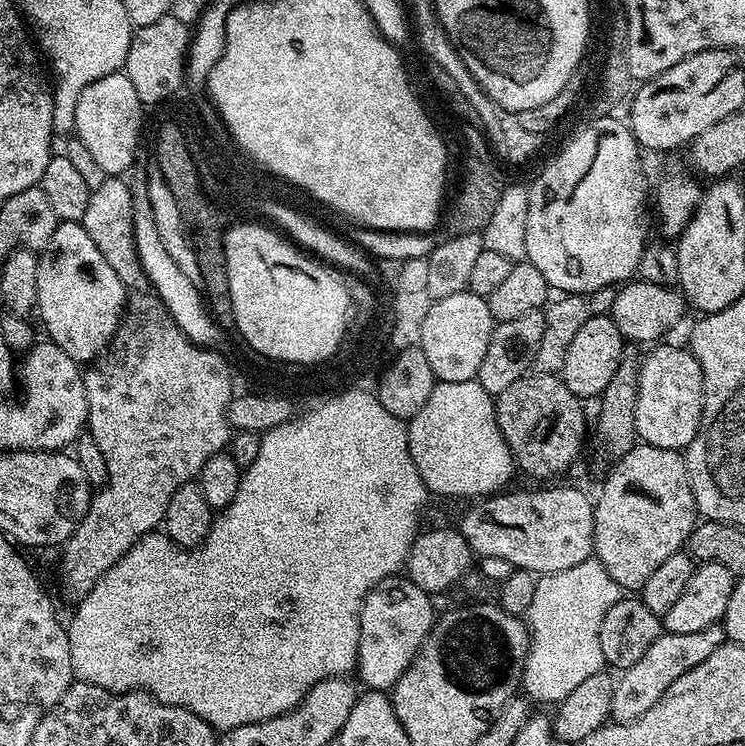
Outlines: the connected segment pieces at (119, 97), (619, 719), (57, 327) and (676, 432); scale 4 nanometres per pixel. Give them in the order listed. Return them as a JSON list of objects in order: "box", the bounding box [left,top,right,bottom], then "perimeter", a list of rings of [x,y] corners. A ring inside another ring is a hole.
[{"box":[75,71,142,178],"perimeter":[[[123,71],[110,74],[106,78],[98,78],[98,82],[90,82],[86,90],[78,98],[76,111],[75,139],[90,150],[94,162],[102,166],[109,177],[116,178],[127,173],[131,164],[137,163],[136,143],[140,140],[140,111],[142,105],[138,93],[130,78]]]},{"box":[611,623,724,724],"perimeter":[[[723,623],[706,626],[706,630],[697,630],[694,634],[661,634],[654,646],[650,646],[650,650],[646,650],[646,654],[634,662],[634,666],[623,669],[615,677],[611,719],[615,723],[625,724],[634,718],[642,718],[642,714],[646,714],[646,710],[650,710],[650,706],[654,706],[654,702],[658,702],[658,698],[662,698],[662,694],[666,694],[666,690],[670,690],[670,686],[674,686],[674,682],[686,674],[686,670],[694,670],[698,662],[706,662],[706,658],[710,658],[710,654],[714,654],[714,650],[721,648],[724,643]]]},{"box":[36,220,126,362],"perimeter":[[[74,220],[57,223],[47,248],[39,253],[39,257],[36,307],[38,317],[40,316],[48,331],[47,339],[66,350],[66,354],[70,354],[70,358],[77,362],[95,360],[108,347],[120,324],[120,317],[124,315],[126,289],[122,282],[118,282],[118,274],[114,274],[114,269],[107,264],[106,258],[102,258],[102,253],[98,246],[94,246],[90,234],[86,234],[83,223]]]},{"box":[634,342,704,449],"perimeter":[[[660,342],[647,349],[640,361],[638,400],[634,406],[636,435],[659,448],[687,449],[700,425],[704,405],[704,379],[698,358],[687,347]]]}]

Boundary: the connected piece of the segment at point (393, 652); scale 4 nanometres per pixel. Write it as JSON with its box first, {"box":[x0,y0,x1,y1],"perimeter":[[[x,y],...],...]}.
{"box":[356,574,432,690],"perimeter":[[[400,574],[388,576],[369,590],[360,611],[360,645],[356,655],[365,689],[388,690],[402,678],[432,629],[432,600],[429,593]]]}

